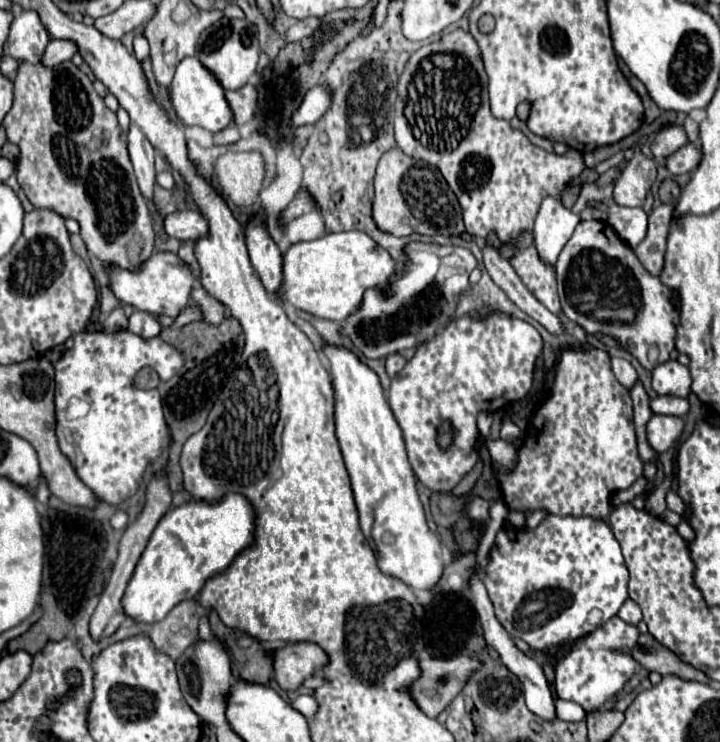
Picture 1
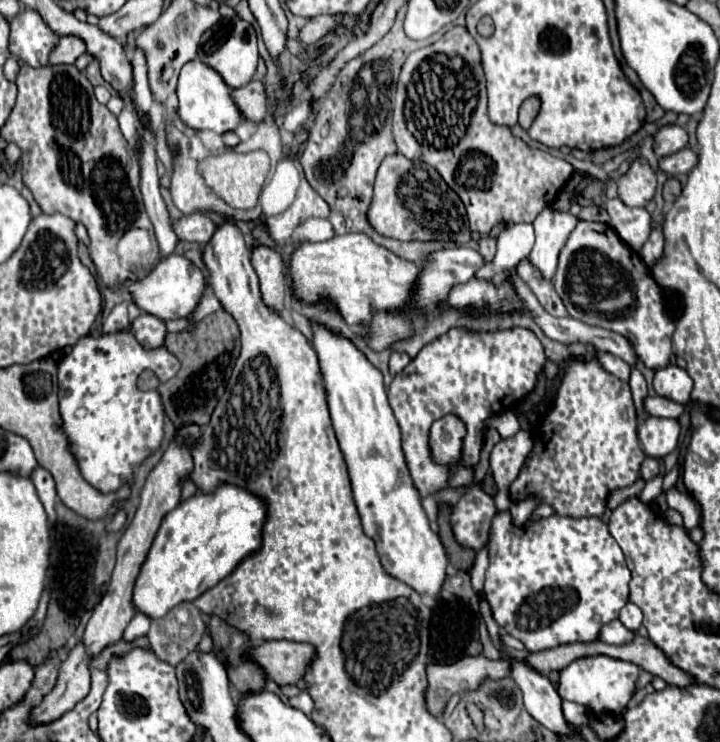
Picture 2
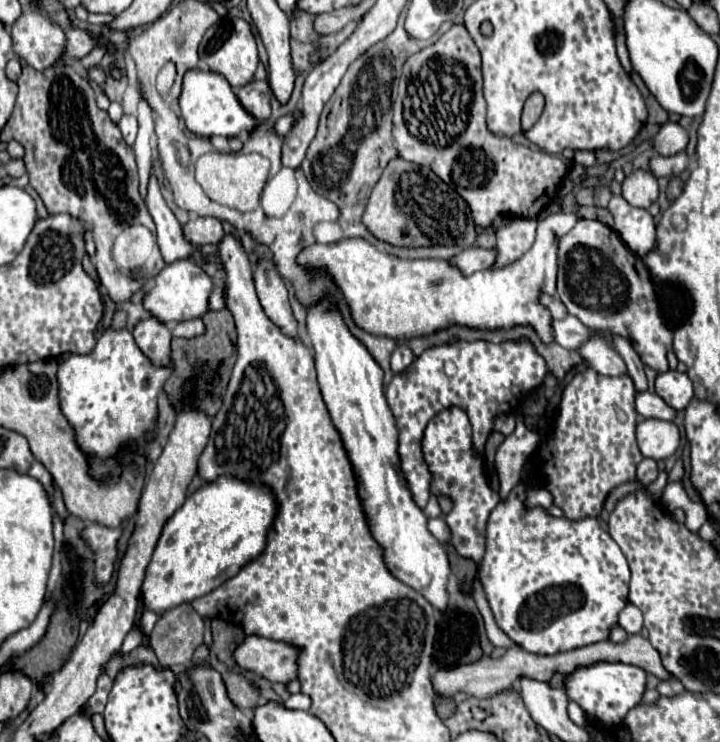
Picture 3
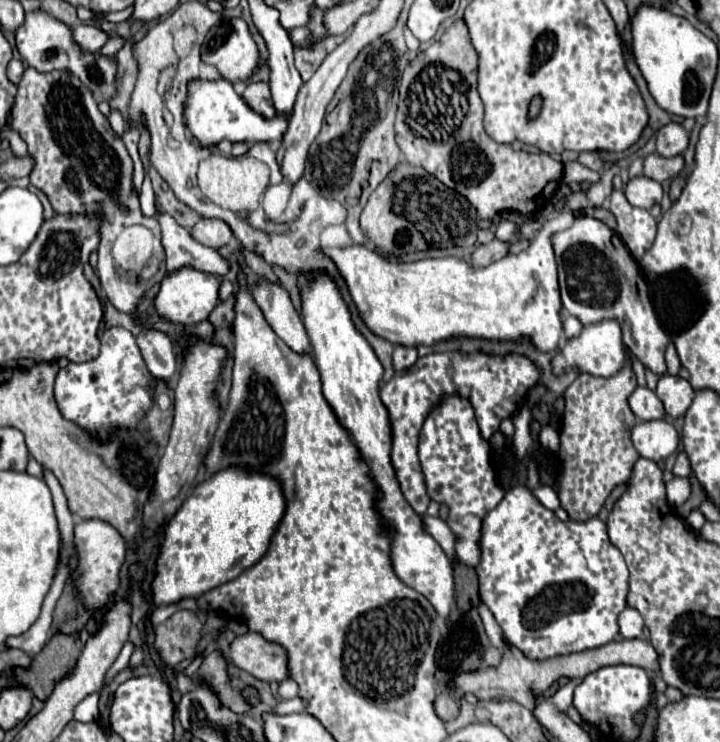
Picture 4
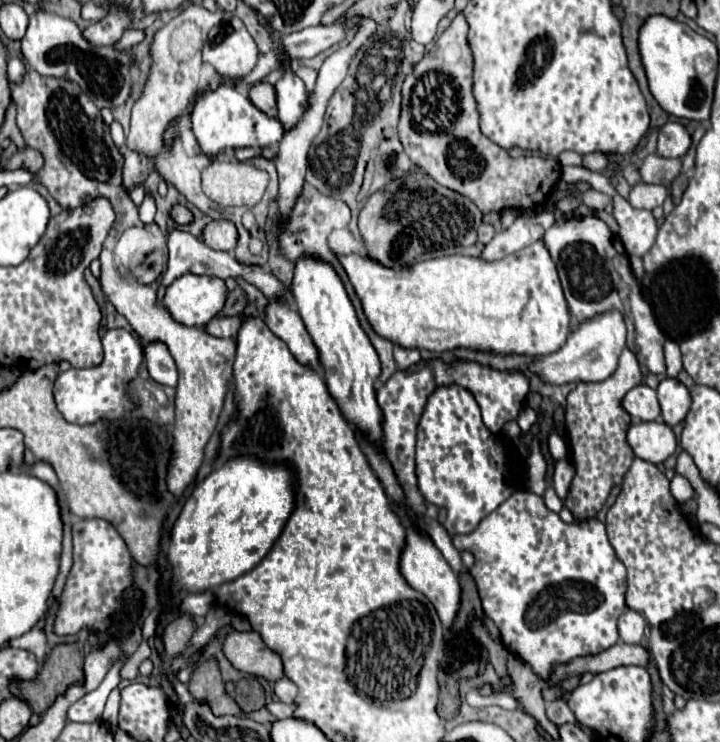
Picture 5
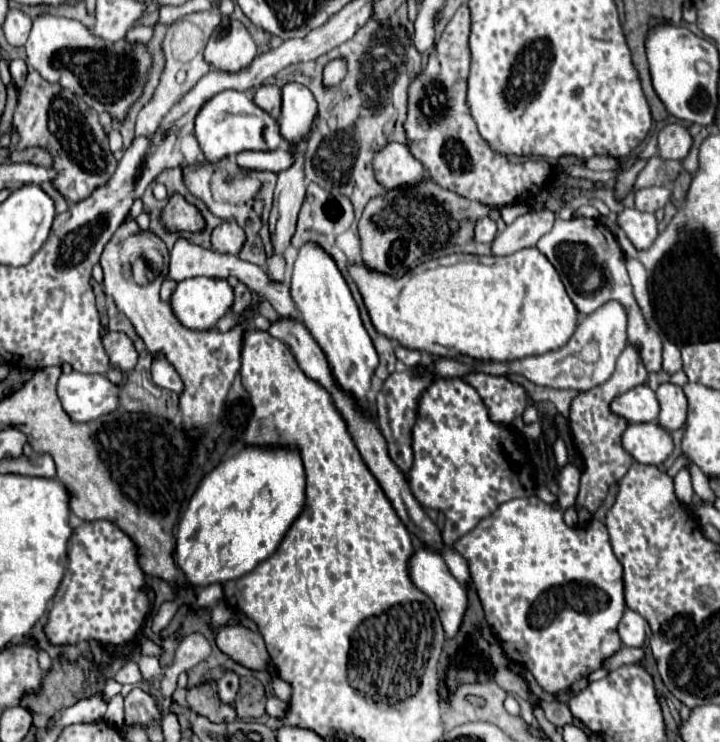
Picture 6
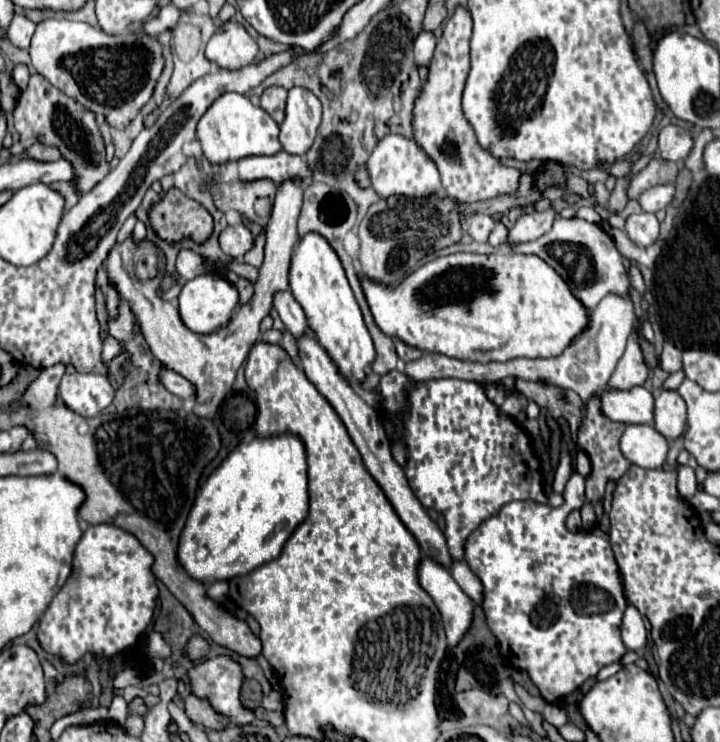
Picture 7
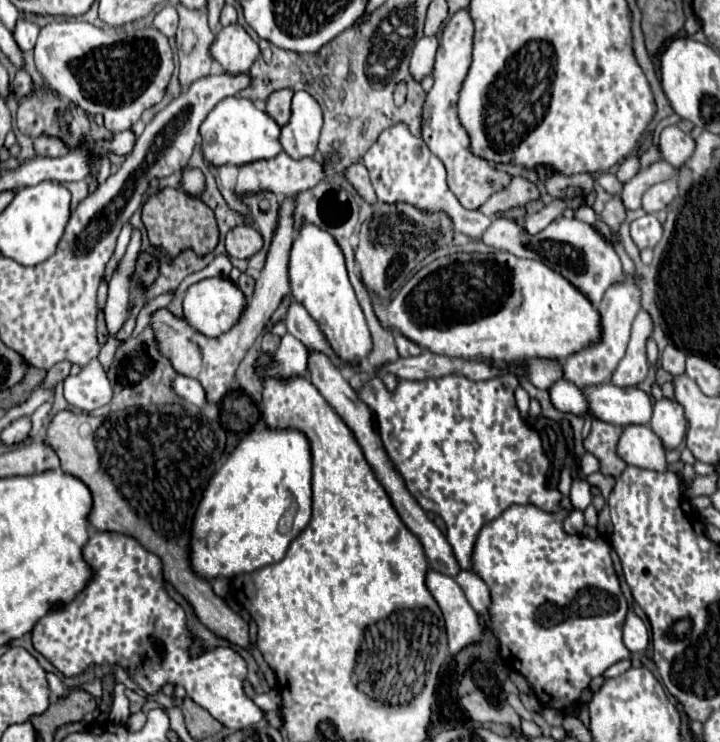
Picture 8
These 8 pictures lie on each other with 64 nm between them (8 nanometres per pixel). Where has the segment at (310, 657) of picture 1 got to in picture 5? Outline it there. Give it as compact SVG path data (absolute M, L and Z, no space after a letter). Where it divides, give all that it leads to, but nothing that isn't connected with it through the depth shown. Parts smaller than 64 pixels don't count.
M232 632L224 642L224 654L232 662L234 668L238 668L242 672L248 672L252 676L258 676L258 678L266 678L268 682L276 682L276 680L280 680L284 676L280 654L270 650L264 644L264 640L260 638L258 632Z

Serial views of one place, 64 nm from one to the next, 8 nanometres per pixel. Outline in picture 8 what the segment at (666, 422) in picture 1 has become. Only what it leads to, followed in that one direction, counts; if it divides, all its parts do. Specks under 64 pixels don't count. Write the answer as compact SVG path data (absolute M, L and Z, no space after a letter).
M626 426L618 442L618 454L630 466L656 472L666 470L664 444L660 444L650 426Z

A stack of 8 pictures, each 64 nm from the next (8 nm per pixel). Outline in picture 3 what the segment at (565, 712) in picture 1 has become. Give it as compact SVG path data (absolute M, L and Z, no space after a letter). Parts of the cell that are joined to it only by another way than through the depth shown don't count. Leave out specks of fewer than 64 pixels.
M570 702L570 704L568 704L568 716L570 716L570 720L572 720L574 724L586 726L586 714L584 714L584 710L582 710L576 702Z

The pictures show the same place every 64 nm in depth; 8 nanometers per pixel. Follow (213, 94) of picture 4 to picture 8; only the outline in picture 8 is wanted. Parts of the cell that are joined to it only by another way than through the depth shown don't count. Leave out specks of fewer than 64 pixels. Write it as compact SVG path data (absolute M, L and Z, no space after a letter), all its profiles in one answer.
M228 96L220 100L220 104L216 104L216 108L212 108L212 112L204 118L204 124L200 126L200 136L204 156L212 166L242 166L254 160L274 158L282 152L280 126L264 110L258 110L248 98Z

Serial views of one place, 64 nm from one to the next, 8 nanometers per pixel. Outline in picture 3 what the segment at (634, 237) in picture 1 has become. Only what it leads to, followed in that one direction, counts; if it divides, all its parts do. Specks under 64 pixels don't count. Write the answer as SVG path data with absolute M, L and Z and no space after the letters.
M612 196L608 210L614 216L614 230L620 234L620 238L632 252L644 258L656 240L654 218L648 214L648 210L630 206L622 196Z

